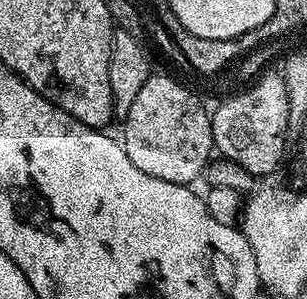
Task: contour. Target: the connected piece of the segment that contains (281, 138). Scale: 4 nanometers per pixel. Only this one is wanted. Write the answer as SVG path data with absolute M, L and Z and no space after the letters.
M267 71L243 92L230 96L218 109L213 109L210 125L214 147L225 159L244 166L256 178L266 178L278 168L286 152L288 137L288 90L277 71Z

